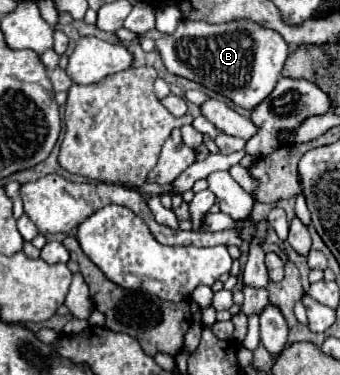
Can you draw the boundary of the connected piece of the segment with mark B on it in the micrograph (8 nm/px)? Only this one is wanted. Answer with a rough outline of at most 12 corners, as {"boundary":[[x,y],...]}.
{"boundary":[[247,18],[183,20],[155,40],[169,72],[245,110],[271,94],[289,56]]}

